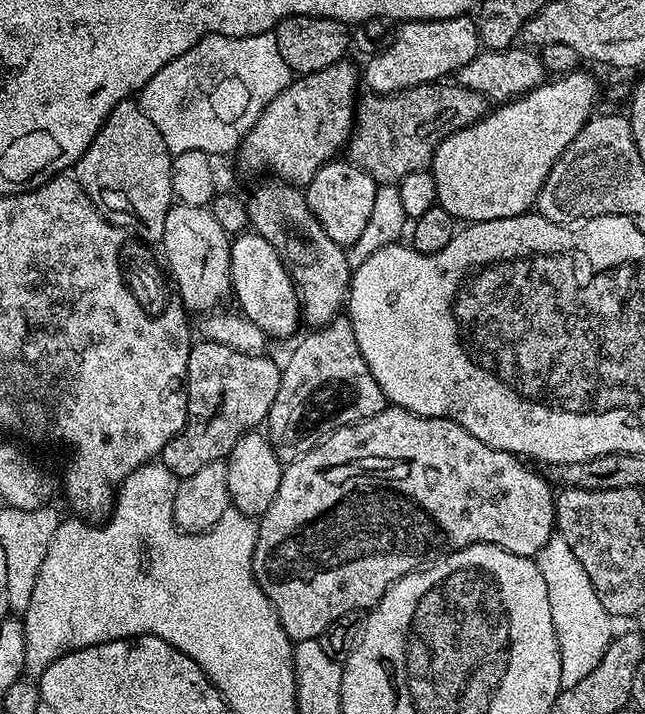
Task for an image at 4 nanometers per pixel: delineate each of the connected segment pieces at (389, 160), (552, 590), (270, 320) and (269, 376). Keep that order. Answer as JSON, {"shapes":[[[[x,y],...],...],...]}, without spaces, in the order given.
{"shapes":[[[[455,82],[419,84],[401,92],[393,92],[391,96],[368,94],[365,97],[354,109],[354,127],[346,145],[346,156],[357,168],[370,174],[377,185],[399,185],[406,174],[425,171],[431,165],[438,146],[449,134],[483,120],[490,108],[489,101],[482,94],[474,94],[474,90],[463,88]]],[[[553,534],[546,546],[534,557],[538,570],[542,570],[542,579],[546,582],[546,594],[550,598],[550,614],[554,622],[554,630],[560,647],[562,658],[561,689],[578,686],[586,674],[594,674],[598,662],[612,645],[614,617],[602,606],[598,594],[594,590],[594,582],[590,582],[590,574],[582,567],[582,562],[574,558],[574,550],[566,546],[566,538]]],[[[251,230],[237,235],[231,241],[230,250],[230,278],[232,279],[231,295],[236,296],[239,311],[258,330],[262,330],[265,337],[292,336],[296,327],[301,327],[300,296],[296,293],[294,282],[286,270],[286,266],[278,258],[274,246],[266,242],[257,232]]],[[[201,339],[199,342],[193,343],[188,355],[188,378],[186,381],[188,417],[182,431],[160,453],[159,463],[166,465],[177,478],[183,478],[202,470],[202,466],[210,466],[210,462],[224,460],[247,432],[259,429],[267,421],[270,406],[274,406],[274,402],[278,398],[281,371],[281,365],[275,364],[268,354],[234,352],[231,348],[222,346],[213,340]]]]}

